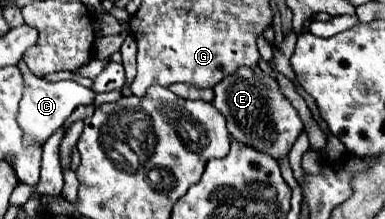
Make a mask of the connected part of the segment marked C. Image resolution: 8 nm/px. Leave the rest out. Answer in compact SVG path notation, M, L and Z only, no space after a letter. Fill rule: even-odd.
M25 60L19 62L19 70L23 74L23 84L25 84L25 92L21 98L21 106L19 106L19 126L23 130L25 136L25 144L45 144L51 134L55 130L59 130L65 120L71 116L71 112L79 106L79 104L91 104L95 100L95 92L73 82L73 80L61 80L61 82L47 82L45 78L33 76L33 72L29 72Z

